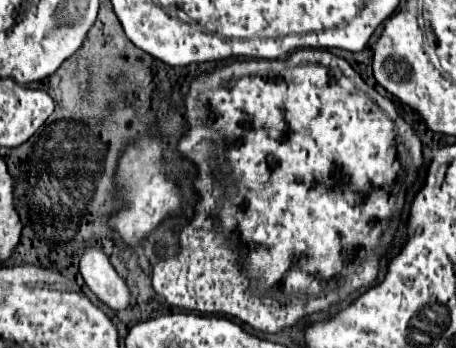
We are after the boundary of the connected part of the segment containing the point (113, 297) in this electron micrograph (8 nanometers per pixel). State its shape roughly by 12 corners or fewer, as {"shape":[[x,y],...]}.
{"shape":[[88,246],[80,274],[88,288],[110,308],[130,304],[130,292],[108,262]]}

